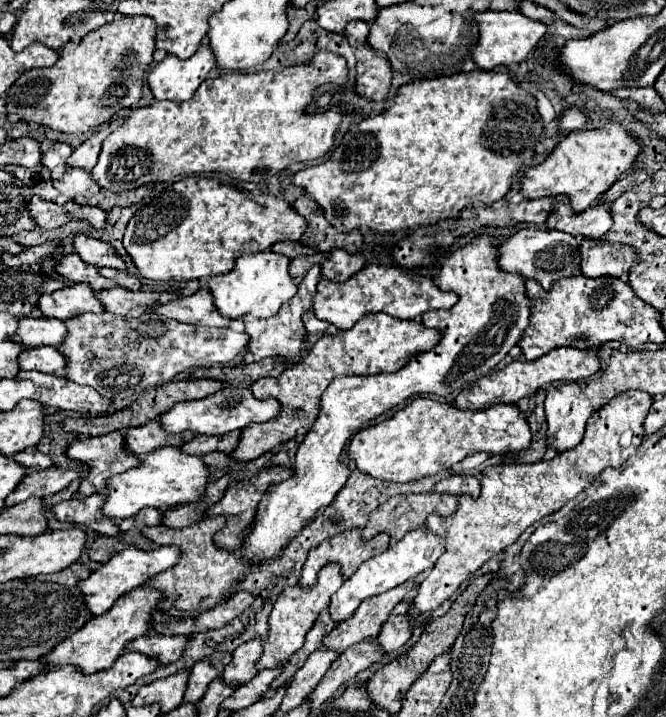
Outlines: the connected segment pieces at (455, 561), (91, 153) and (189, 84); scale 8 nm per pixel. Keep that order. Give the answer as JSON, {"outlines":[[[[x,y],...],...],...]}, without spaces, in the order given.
{"outlines":[[[[626,391],[588,419],[584,439],[574,449],[562,451],[550,461],[486,467],[480,481],[482,491],[476,499],[462,495],[458,499],[458,509],[450,517],[440,517],[436,513],[428,515],[426,527],[446,539],[446,551],[418,585],[418,595],[410,607],[410,617],[414,619],[440,607],[440,603],[450,599],[452,593],[482,567],[482,563],[512,545],[532,523],[552,515],[570,499],[584,493],[606,467],[620,467],[628,457],[632,457],[644,439],[642,425],[650,407],[650,393]]],[[[110,125],[106,131],[98,131],[98,133],[94,133],[92,137],[88,137],[78,149],[74,149],[74,153],[68,157],[66,165],[68,165],[68,167],[76,167],[76,169],[86,169],[86,171],[90,171],[90,169],[96,165],[100,147],[102,147],[106,135],[110,133],[110,129],[112,129],[112,125]]],[[[204,43],[196,55],[190,59],[172,59],[168,55],[164,61],[156,63],[154,69],[148,75],[148,85],[158,101],[188,101],[194,91],[200,87],[200,83],[206,79],[208,71],[214,67],[212,51],[208,51],[208,45]]]]}

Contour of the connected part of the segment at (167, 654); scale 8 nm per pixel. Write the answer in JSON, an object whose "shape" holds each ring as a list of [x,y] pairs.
{"shape":[[[148,633],[142,635],[140,639],[134,639],[132,643],[128,643],[128,651],[140,651],[146,657],[156,659],[160,665],[168,665],[180,659],[180,655],[184,653],[188,637],[182,635],[158,635],[158,633]]]}

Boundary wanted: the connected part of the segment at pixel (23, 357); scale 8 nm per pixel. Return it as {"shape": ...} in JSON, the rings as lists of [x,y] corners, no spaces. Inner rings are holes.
{"shape":[[[34,347],[34,349],[24,349],[18,355],[18,367],[20,371],[26,369],[36,369],[42,373],[52,373],[60,375],[64,369],[64,355],[56,353],[56,347]]]}

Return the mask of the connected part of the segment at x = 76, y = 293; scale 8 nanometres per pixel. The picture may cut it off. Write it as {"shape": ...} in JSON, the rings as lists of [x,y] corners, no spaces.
{"shape":[[[76,283],[68,285],[60,291],[54,291],[50,295],[40,295],[36,307],[42,311],[44,317],[54,317],[54,319],[70,319],[80,313],[102,313],[100,301],[96,299],[94,291],[86,283]]]}

